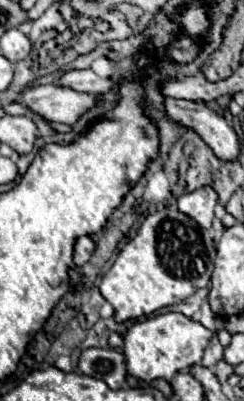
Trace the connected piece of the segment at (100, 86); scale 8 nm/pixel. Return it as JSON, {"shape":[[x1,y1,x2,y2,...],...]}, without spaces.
{"shape":[[70,70,64,72,58,80,60,86,72,88,76,92,108,92,112,88,112,80,110,78,100,78,98,74,94,74,92,70]]}

